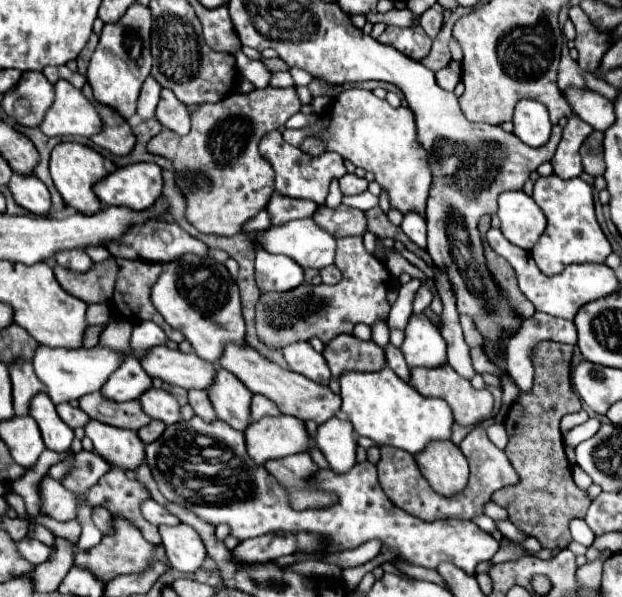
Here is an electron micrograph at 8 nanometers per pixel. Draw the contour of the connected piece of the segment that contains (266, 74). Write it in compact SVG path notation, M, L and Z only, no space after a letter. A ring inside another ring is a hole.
M242 50L236 52L236 60L238 60L238 68L242 72L242 76L246 80L250 80L256 88L266 88L268 86L268 78L270 78L270 70L260 62L260 60L250 60L242 54Z

